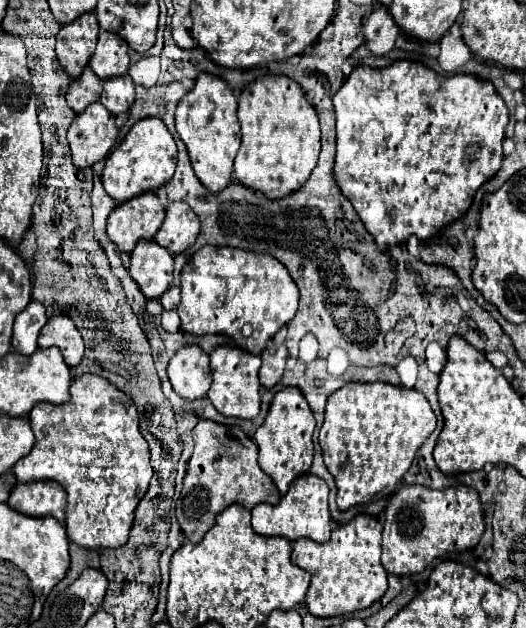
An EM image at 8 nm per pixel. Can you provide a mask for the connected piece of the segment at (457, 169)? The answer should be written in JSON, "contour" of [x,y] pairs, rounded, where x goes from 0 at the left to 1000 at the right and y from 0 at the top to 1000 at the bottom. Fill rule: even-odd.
{"contour":[[[753,96],[734,108],[681,102],[639,146],[635,172],[643,236],[635,280],[722,398],[768,389],[779,373],[814,382],[825,366],[878,344],[901,306],[951,271],[966,172],[943,150],[935,131],[916,131],[916,124],[901,124],[901,118],[852,124],[779,96]],[[886,242],[905,248],[901,258],[882,258]]]}

